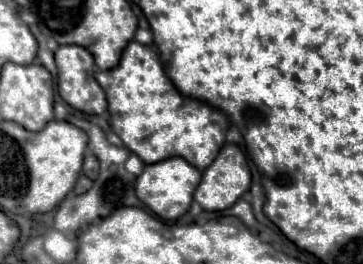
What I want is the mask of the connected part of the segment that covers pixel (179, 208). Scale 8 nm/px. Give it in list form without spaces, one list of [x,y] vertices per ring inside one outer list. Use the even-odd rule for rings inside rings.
[[[174,156],[156,164],[146,164],[144,172],[136,180],[136,194],[162,220],[176,220],[188,212],[200,178],[202,178],[202,172],[198,168],[190,166],[184,158]]]

